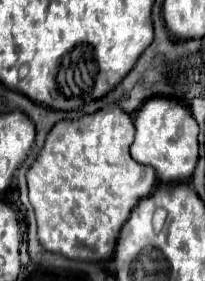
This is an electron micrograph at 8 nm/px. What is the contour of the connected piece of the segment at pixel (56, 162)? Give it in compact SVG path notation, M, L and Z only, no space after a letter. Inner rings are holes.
M118 105L98 109L96 113L82 115L74 121L58 121L50 129L38 159L26 173L30 203L36 211L38 241L46 251L84 261L102 261L112 257L120 227L128 219L132 207L142 197L148 197L156 183L154 169L150 165L140 165L130 157L132 139L132 119Z

